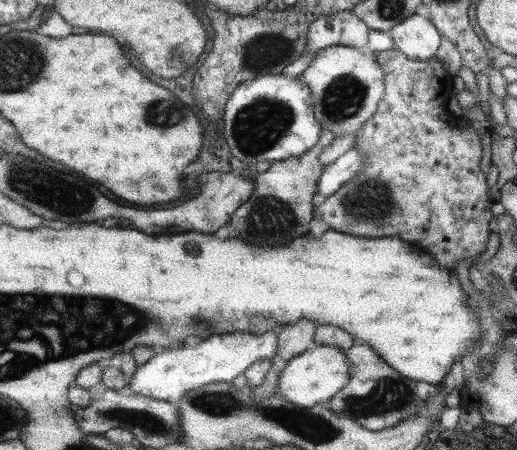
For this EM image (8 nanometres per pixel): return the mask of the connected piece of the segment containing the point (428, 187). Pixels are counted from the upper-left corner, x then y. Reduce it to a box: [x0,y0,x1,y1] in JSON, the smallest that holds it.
[312,47,492,269]

